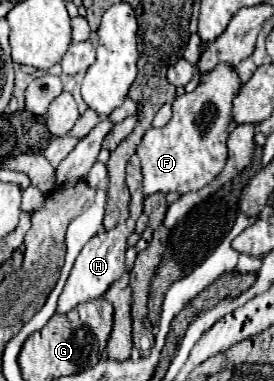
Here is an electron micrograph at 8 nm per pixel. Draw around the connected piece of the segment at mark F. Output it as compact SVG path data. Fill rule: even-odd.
M222 63L214 71L202 75L200 85L192 93L176 97L172 103L172 119L160 129L148 129L136 151L142 161L144 195L158 191L176 191L180 195L198 191L224 169L232 99L238 89L240 83L234 67Z

